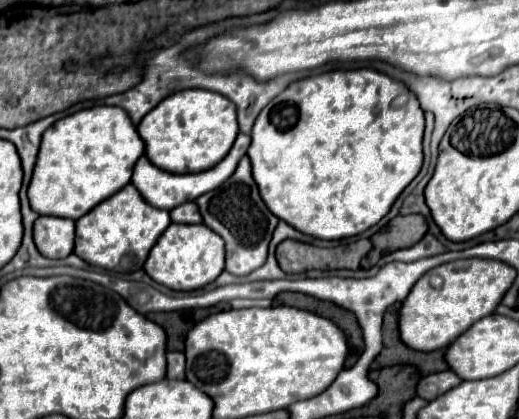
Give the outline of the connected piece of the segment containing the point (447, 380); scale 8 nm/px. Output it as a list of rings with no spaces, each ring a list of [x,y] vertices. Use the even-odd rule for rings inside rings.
[[[445,370],[445,372],[437,372],[437,374],[429,374],[423,376],[417,384],[417,396],[425,398],[425,400],[435,400],[437,396],[449,392],[451,388],[459,386],[463,380],[453,372],[453,370]]]

